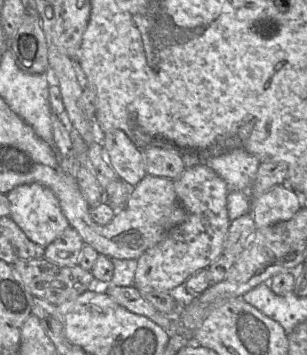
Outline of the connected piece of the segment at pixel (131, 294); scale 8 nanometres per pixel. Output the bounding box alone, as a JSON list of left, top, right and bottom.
[105,285,174,333]

